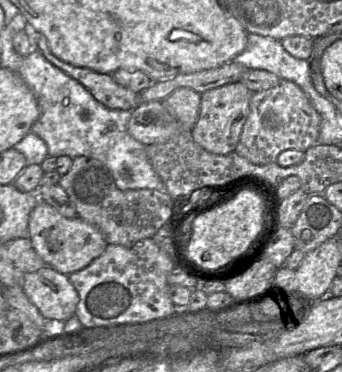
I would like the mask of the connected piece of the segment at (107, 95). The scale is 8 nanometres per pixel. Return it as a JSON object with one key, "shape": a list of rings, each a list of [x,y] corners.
{"shape":[[[38,32],[38,47],[54,66],[78,80],[93,97],[113,110],[133,110],[140,102],[140,94],[118,84],[111,74],[99,73],[89,68],[74,66],[58,58],[50,49],[46,37]]]}

